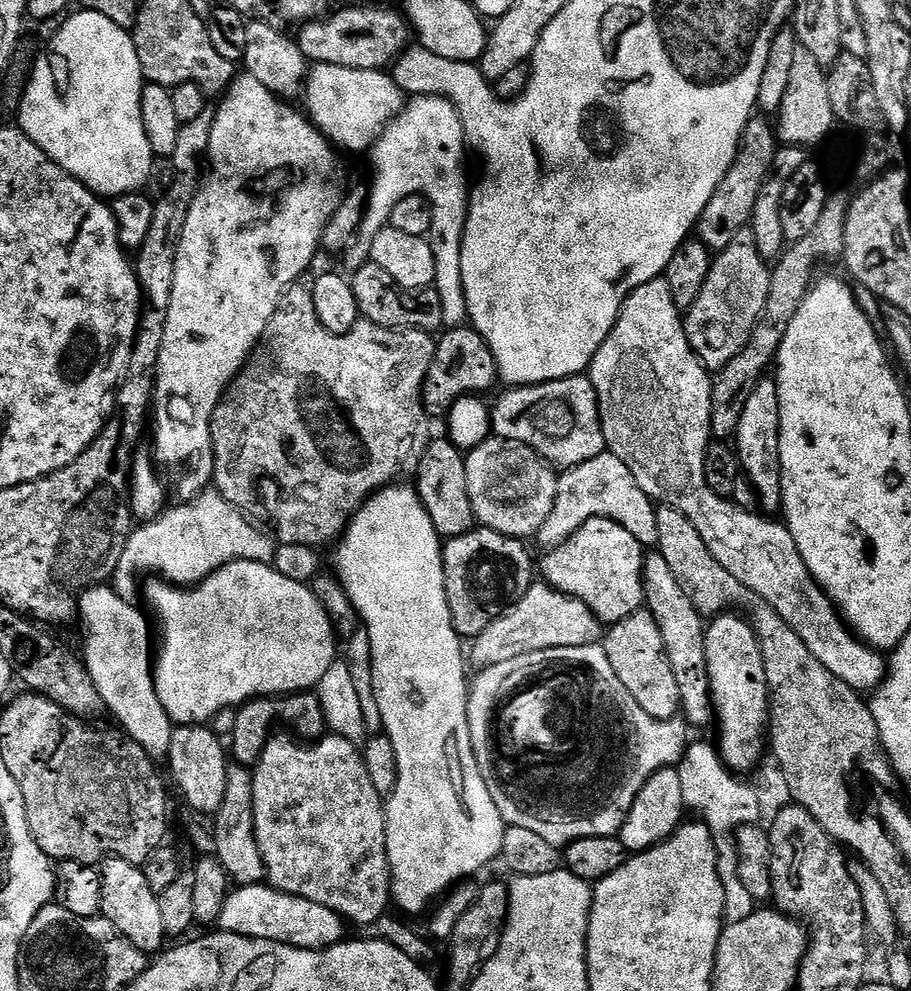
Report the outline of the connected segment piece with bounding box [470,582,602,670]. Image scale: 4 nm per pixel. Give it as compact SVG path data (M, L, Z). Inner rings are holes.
M536 582L530 590L526 590L526 594L519 602L511 604L497 620L490 622L490 626L486 626L486 630L482 630L480 636L471 641L470 660L471 663L473 660L477 664L476 668L481 670L522 658L522 654L530 654L532 651L554 650L560 647L586 647L597 643L601 636L600 619L592 613L590 606L586 606L578 598L567 596L557 588L551 588L547 582Z

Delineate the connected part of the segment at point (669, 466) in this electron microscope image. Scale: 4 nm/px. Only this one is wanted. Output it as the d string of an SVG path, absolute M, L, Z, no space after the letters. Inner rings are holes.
M657 278L646 282L642 286L638 286L638 290L634 290L624 304L624 311L621 312L619 320L616 321L615 328L606 338L606 342L602 342L602 346L596 351L596 357L593 358L590 365L590 379L593 386L596 387L596 393L600 399L600 421L604 423L604 443L607 451L616 456L628 469L630 474L634 474L634 478L638 482L638 486L642 486L642 490L646 495L652 497L653 501L659 502L661 505L678 510L682 514L686 514L686 518L690 518L690 522L698 530L698 534L702 534L702 538L706 542L706 546L710 550L710 554L714 554L714 558L718 558L718 562L722 562L722 566L726 566L726 570L730 570L730 574L734 574L734 578L738 578L738 582L742 582L754 594L758 594L770 606L774 606L774 610L778 610L778 614L782 614L782 618L794 630L794 634L798 634L798 638L802 638L802 642L806 642L806 646L810 646L810 654L814 654L814 658L818 658L818 662L822 662L822 666L826 666L826 670L830 670L830 674L834 674L838 678L842 678L842 682L846 682L861 694L875 693L876 689L884 683L890 664L887 659L884 660L881 653L877 649L873 649L864 643L863 640L857 638L850 631L845 619L840 615L831 598L824 593L824 589L810 574L810 570L806 566L806 562L802 562L802 554L798 554L798 546L794 542L794 538L790 534L790 530L783 523L777 522L775 519L769 518L767 515L759 514L755 511L739 508L732 503L731 499L719 496L713 490L706 480L706 454L708 446L713 439L712 435L712 388L714 385L714 376L709 369L705 368L703 362L696 356L696 351L692 349L692 341L688 338L688 331L684 328L685 317L682 315L682 309L676 305L676 299L672 293L672 287L668 285L667 279Z

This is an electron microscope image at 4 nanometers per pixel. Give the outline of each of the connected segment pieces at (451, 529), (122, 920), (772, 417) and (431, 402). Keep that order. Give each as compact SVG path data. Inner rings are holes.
M429 439L428 448L414 476L414 486L441 538L464 536L477 527L478 521L470 500L470 486L466 480L466 456L451 439Z
M114 856L103 861L100 877L104 919L110 921L131 944L138 946L138 950L146 954L159 953L166 944L162 926L162 906L158 893L152 889L150 882L146 882L143 867Z
M775 379L761 380L754 394L750 394L746 410L742 413L742 422L738 422L734 447L736 453L740 455L743 475L756 487L756 492L760 495L759 507L768 514L779 513L784 495L780 473L780 403Z
M461 326L458 328L448 328L436 340L436 353L430 362L430 370L424 379L424 409L430 418L447 417L463 396L476 396L488 392L495 384L498 384L500 371L496 365L494 354L475 328L471 326Z

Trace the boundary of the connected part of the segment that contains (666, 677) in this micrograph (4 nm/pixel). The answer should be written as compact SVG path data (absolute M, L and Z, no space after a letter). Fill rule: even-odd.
M641 610L611 625L603 637L602 645L619 681L634 694L634 701L638 702L646 714L655 720L670 721L681 715L678 681L674 678L662 630L651 612Z

